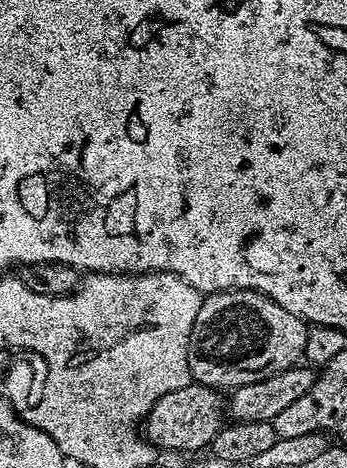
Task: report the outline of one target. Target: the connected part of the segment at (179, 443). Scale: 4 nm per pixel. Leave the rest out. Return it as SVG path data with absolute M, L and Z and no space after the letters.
M191 381L183 389L175 389L155 401L143 420L143 435L162 452L206 450L221 430L226 415L227 403L218 388Z

